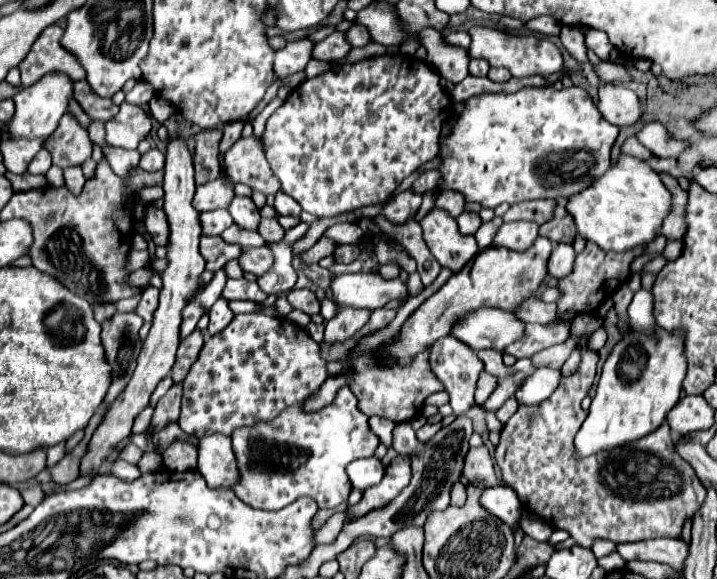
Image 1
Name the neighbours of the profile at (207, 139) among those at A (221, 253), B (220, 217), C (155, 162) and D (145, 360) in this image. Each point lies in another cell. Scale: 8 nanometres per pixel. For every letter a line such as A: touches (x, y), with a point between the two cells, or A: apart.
A: apart
B: apart
C: apart
D: touches (193, 170)

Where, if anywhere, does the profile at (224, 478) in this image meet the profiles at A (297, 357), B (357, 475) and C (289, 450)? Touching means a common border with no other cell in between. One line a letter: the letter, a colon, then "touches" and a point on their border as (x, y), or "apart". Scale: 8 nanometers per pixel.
A: touches (213, 434)
B: apart
C: touches (235, 461)

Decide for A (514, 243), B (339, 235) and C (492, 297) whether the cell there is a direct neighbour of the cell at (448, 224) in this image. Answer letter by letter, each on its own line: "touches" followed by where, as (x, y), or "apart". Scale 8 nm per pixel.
A: apart
B: apart
C: touches (467, 262)

